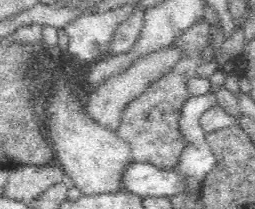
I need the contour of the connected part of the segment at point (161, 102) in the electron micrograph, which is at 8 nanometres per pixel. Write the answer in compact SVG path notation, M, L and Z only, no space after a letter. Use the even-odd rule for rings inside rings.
M199 21L187 29L173 43L181 48L181 59L173 69L169 69L159 81L153 81L139 97L135 97L123 111L121 123L116 129L117 135L131 146L133 161L150 163L153 166L173 170L179 163L179 157L187 142L183 138L179 120L182 115L182 106L190 99L187 83L198 77L197 69L202 65L202 56L205 49L211 47L211 29L207 21Z

